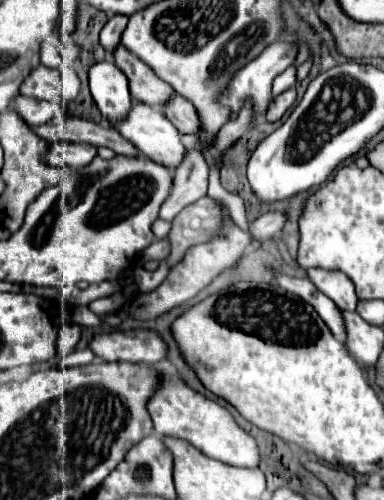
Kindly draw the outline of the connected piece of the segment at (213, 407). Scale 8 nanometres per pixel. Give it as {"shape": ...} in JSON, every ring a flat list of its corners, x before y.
{"shape":[[168,374,168,380,164,380,164,388,160,388,160,392,156,392,156,396,152,398,154,400,148,406,148,412,152,412,156,434,188,440,202,454,230,466,240,466,240,468,260,466,260,450,256,440,234,422,234,418,224,406,194,392,176,374]]}

